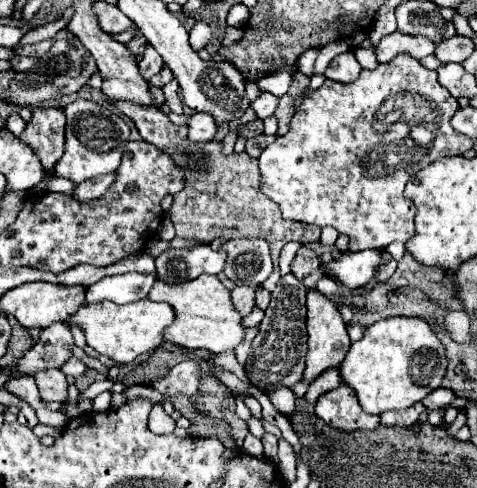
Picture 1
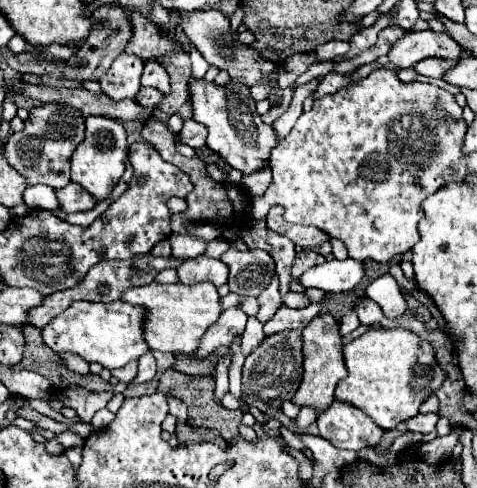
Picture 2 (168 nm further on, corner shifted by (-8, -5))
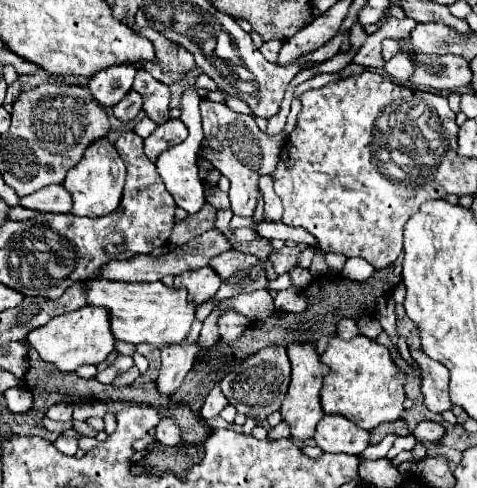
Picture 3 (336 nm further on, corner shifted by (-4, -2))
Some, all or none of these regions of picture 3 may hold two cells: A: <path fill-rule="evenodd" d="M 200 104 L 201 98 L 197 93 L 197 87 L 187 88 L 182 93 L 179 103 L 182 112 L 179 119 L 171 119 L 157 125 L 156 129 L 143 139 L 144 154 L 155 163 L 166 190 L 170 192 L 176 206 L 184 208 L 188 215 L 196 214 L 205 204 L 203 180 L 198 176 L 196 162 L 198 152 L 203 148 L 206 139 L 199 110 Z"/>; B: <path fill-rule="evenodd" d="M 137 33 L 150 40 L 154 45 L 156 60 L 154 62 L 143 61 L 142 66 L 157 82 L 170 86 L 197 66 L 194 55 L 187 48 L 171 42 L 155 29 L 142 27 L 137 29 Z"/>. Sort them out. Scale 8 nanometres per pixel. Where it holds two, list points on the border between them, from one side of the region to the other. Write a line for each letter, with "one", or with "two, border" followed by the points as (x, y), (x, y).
A: two, border (179, 118), (186, 126), (187, 135), (179, 143), (166, 149), (155, 163)
B: one

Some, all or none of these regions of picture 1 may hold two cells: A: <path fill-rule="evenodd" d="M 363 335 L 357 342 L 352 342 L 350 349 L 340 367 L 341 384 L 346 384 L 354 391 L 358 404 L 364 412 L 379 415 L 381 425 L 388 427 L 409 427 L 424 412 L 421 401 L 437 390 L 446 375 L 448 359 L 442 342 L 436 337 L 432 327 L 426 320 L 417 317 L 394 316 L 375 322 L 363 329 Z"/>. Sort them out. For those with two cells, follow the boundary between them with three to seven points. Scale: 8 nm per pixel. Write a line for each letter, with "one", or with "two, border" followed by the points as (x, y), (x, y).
A: two, border (420, 403), (413, 403), (409, 407), (388, 409), (378, 414)

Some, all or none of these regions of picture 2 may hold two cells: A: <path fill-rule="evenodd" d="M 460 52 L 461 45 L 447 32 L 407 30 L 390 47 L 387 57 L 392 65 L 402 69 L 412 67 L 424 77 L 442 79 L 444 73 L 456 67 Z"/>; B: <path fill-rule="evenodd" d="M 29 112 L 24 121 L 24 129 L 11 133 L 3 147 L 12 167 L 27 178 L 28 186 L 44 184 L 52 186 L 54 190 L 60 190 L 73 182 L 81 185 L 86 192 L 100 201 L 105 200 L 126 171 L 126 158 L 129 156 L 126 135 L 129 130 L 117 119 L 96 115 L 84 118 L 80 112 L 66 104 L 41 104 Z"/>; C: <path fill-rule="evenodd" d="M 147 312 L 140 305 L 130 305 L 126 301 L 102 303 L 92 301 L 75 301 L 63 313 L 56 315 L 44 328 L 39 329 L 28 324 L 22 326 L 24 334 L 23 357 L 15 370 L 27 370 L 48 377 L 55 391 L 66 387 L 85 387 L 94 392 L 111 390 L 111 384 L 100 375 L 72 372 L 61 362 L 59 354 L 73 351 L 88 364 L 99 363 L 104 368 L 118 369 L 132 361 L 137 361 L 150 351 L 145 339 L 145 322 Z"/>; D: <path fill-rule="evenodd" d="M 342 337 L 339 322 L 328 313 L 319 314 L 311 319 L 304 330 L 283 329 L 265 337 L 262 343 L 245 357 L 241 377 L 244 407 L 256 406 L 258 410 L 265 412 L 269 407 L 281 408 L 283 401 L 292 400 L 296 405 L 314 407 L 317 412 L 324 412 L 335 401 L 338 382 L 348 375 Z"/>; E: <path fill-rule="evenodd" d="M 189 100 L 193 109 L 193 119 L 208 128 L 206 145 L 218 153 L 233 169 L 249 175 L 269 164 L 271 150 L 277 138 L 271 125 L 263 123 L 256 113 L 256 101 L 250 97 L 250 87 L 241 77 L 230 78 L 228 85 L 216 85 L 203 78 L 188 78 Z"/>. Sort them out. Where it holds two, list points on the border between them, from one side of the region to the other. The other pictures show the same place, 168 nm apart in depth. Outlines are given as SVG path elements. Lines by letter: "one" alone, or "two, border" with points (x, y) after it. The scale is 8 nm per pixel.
A: two, border (459, 58), (432, 56), (423, 58), (412, 67)
B: two, border (85, 118), (83, 139), (75, 147), (69, 159), (71, 181)
C: two, border (41, 330), (43, 341), (58, 354)
D: two, border (302, 330), (303, 373), (292, 399)
E: one

